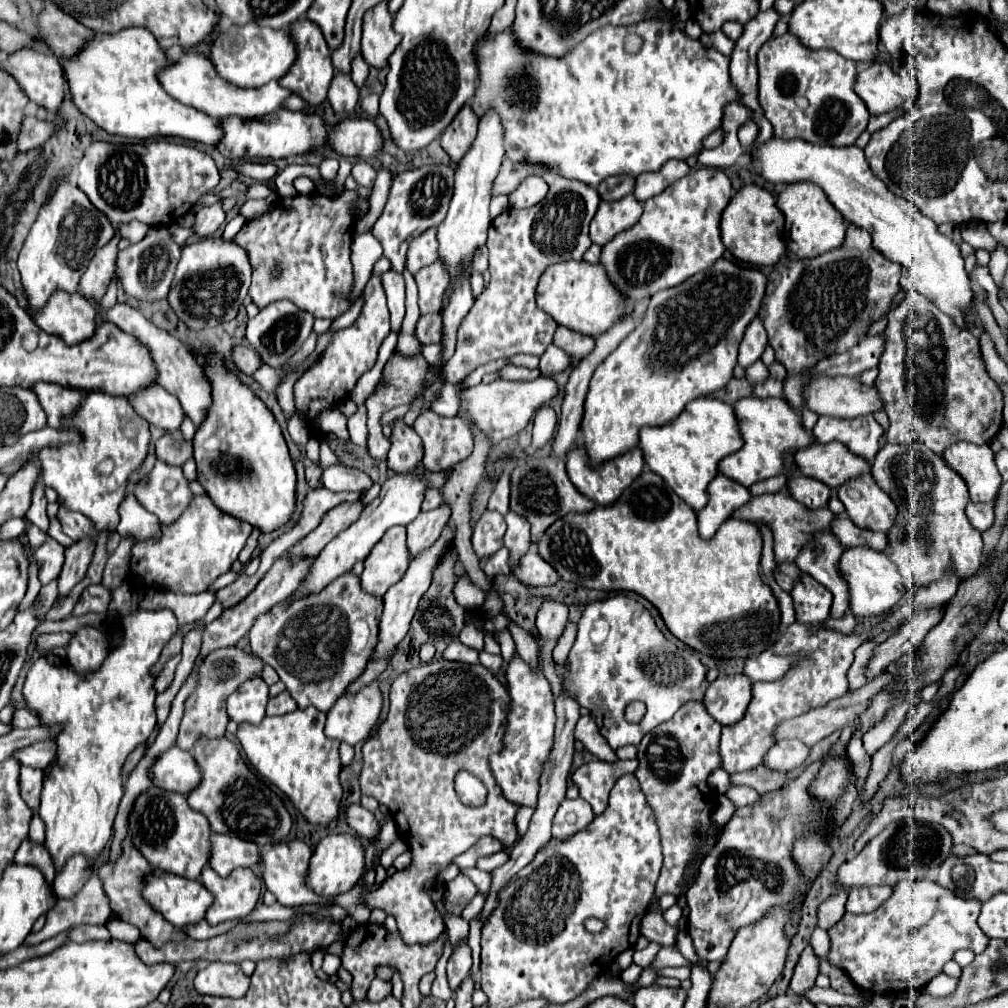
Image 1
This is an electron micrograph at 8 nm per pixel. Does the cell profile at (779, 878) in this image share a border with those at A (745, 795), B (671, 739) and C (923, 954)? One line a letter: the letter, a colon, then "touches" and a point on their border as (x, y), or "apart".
A: touches (749, 804)
B: touches (714, 843)
C: apart

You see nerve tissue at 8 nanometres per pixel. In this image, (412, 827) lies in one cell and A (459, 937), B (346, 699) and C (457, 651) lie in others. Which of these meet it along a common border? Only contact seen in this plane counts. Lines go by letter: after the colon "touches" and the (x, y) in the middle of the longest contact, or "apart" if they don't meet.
A: touches (439, 913)
B: touches (371, 733)
C: touches (460, 661)

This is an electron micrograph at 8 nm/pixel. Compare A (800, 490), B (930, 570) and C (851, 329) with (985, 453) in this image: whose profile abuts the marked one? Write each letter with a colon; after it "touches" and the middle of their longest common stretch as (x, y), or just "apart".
A: apart
B: touches (958, 474)
C: apart

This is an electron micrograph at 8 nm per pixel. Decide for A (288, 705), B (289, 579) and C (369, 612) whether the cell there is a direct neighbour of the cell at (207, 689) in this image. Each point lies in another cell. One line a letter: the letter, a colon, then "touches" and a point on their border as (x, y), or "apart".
A: apart
B: touches (216, 649)
C: touches (259, 657)

